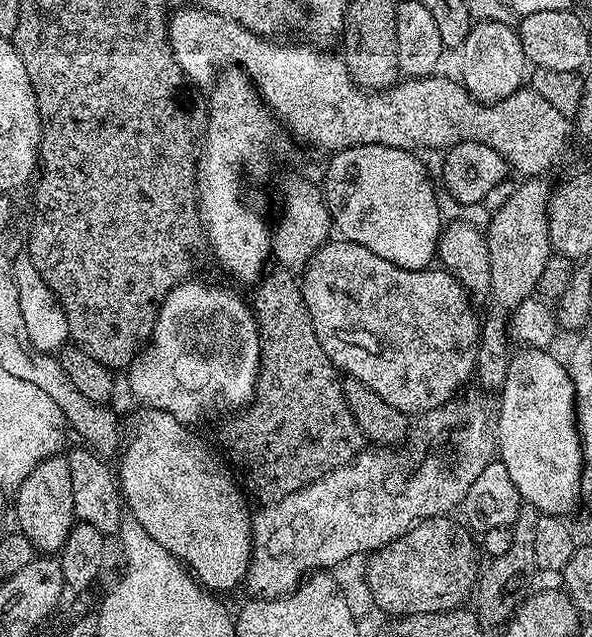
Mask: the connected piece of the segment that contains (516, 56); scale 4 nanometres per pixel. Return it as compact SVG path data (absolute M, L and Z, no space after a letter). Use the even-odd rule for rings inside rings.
M482 19L473 22L464 46L459 48L460 72L458 78L464 88L479 103L493 103L510 97L510 93L519 91L526 83L526 60L520 32L512 23Z

